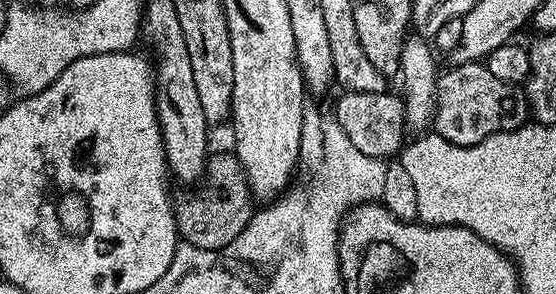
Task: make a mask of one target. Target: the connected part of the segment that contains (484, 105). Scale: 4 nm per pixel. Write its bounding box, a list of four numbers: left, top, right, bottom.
[433,62,520,147]

